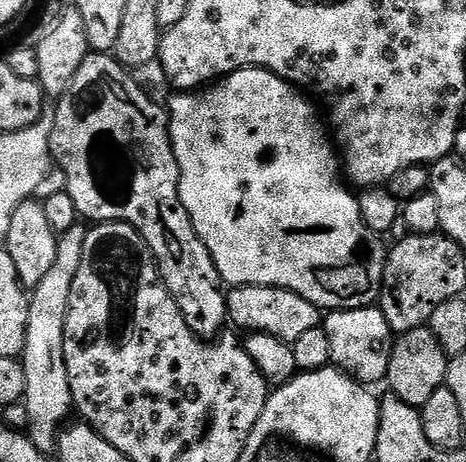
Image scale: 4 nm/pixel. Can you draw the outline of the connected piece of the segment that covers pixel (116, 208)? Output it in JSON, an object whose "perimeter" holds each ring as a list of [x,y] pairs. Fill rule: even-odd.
{"perimeter":[[[90,52],[84,59],[84,63],[80,63],[80,71],[76,71],[76,79],[72,79],[72,87],[68,87],[68,91],[64,96],[57,98],[56,105],[58,105],[58,110],[54,113],[54,122],[49,122],[48,125],[50,131],[50,155],[53,164],[64,171],[66,192],[72,195],[72,203],[76,203],[76,211],[79,218],[85,219],[90,223],[123,221],[124,224],[131,225],[138,232],[145,252],[152,258],[153,268],[156,270],[163,287],[172,295],[176,307],[180,307],[180,315],[184,315],[184,323],[188,323],[190,330],[200,339],[214,339],[217,338],[214,336],[225,325],[228,325],[228,314],[226,312],[227,290],[223,288],[222,276],[216,271],[216,265],[212,263],[212,255],[208,255],[208,247],[204,247],[200,235],[196,235],[196,231],[192,227],[192,219],[182,205],[180,191],[178,190],[180,187],[180,167],[176,163],[176,155],[170,142],[167,110],[163,106],[161,109],[150,97],[153,96],[147,90],[141,89],[134,82],[133,76],[128,72],[126,66],[120,64],[110,53]]]}

